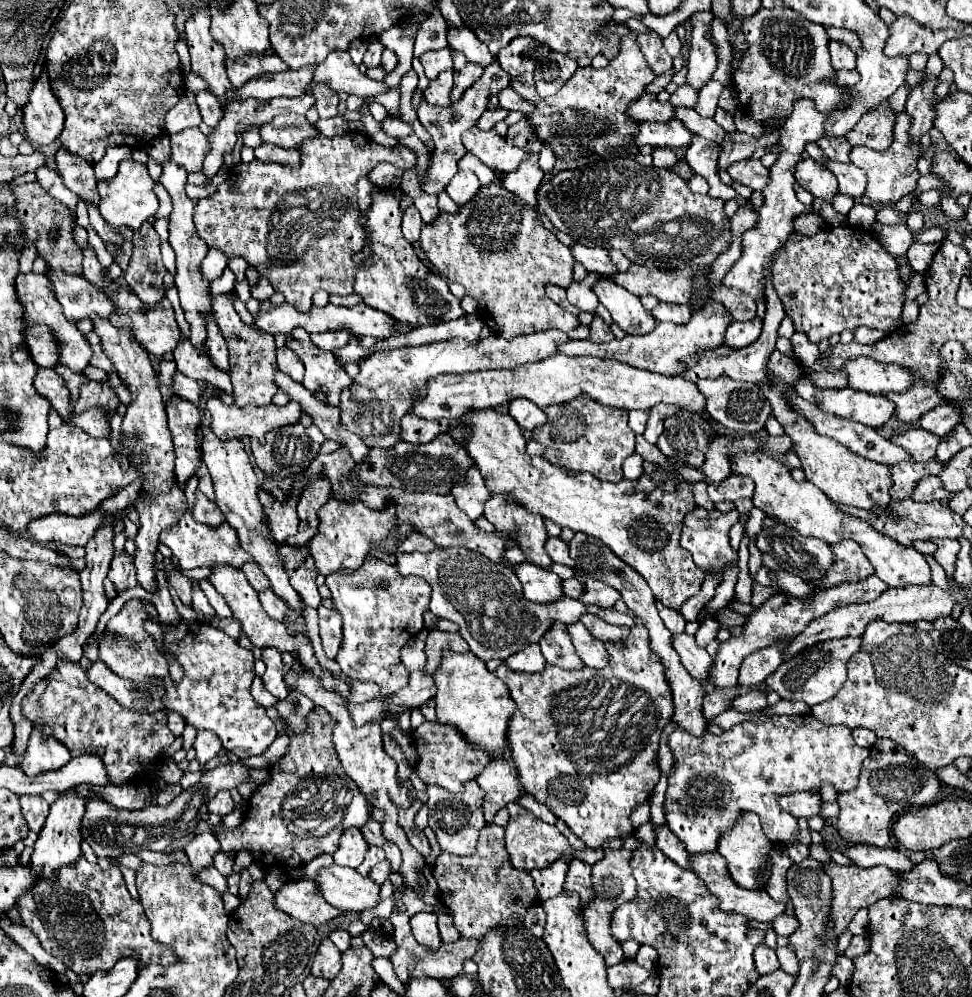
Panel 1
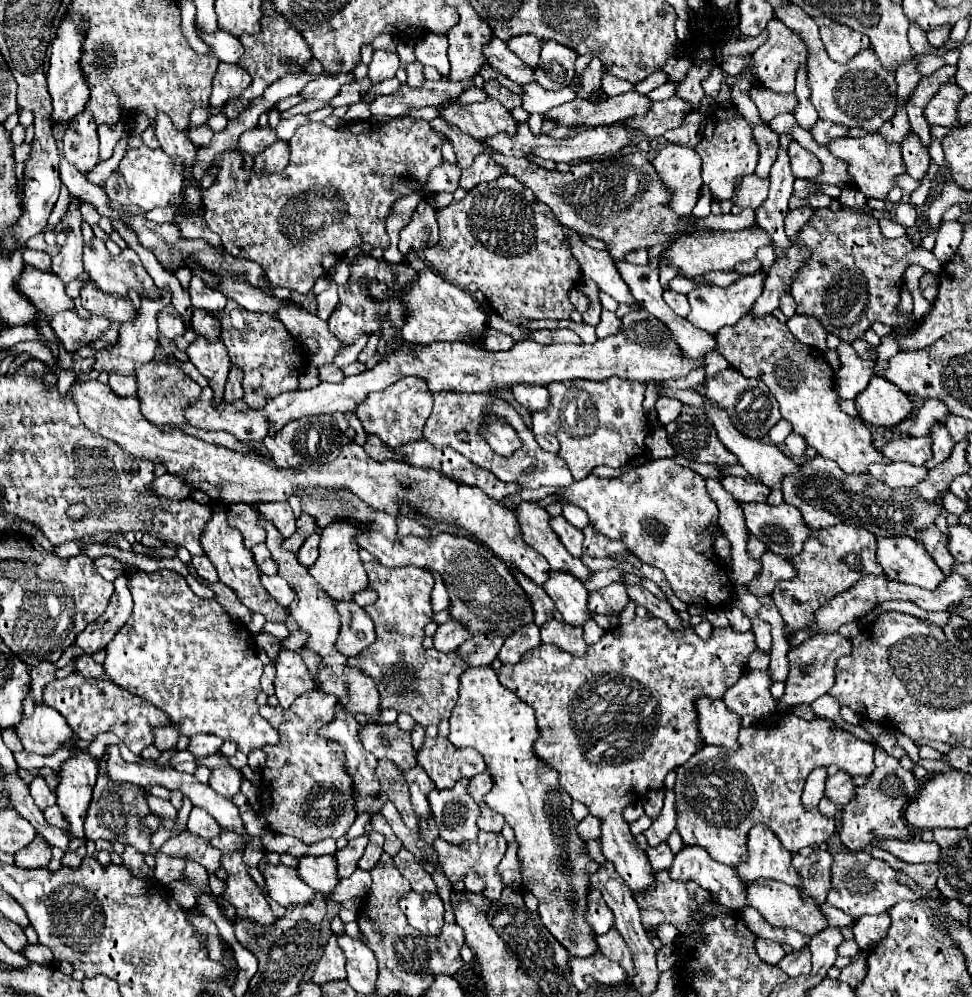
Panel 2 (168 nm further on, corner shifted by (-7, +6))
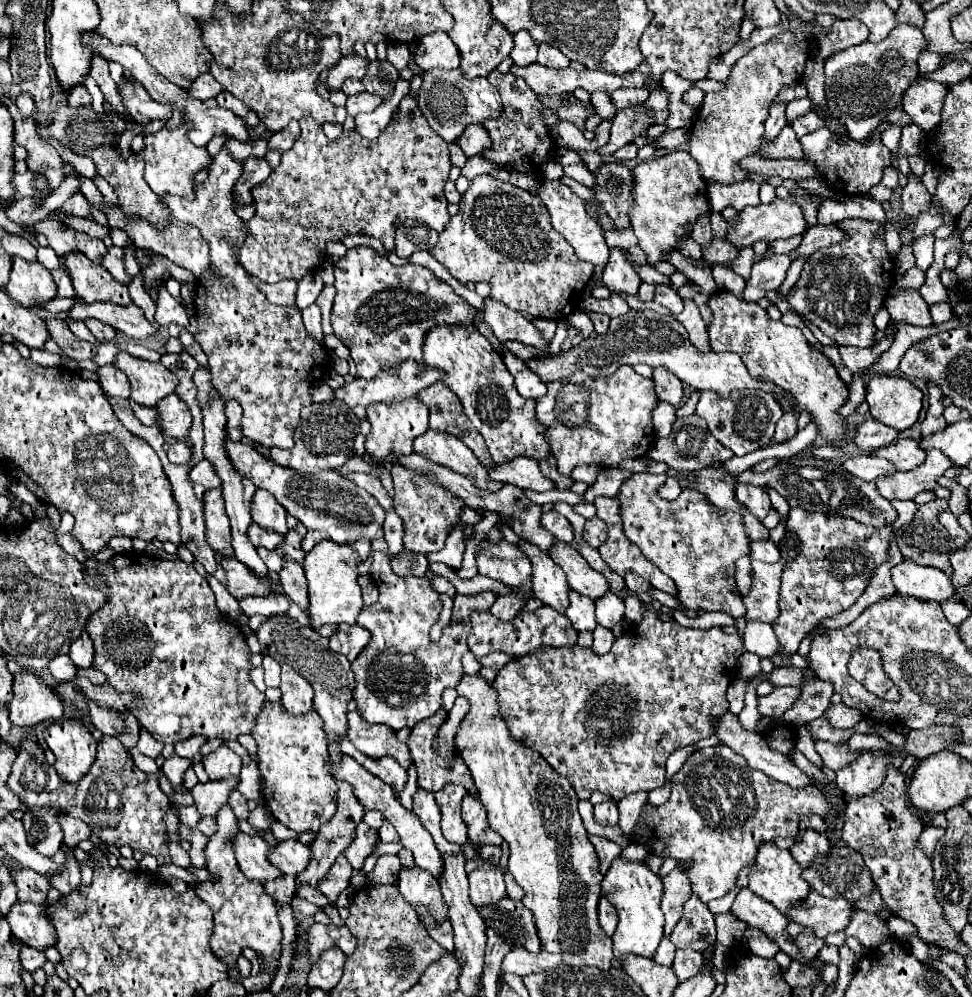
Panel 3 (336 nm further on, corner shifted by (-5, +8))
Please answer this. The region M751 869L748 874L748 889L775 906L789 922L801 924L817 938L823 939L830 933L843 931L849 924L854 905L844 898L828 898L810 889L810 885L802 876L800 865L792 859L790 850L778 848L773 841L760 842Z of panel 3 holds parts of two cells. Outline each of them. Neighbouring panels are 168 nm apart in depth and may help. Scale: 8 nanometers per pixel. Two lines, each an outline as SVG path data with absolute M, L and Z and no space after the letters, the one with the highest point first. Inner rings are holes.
M773 841L760 842L753 866L748 874L748 889L764 898L780 913L786 913L790 906L799 904L810 893L810 885L802 876L802 869L792 859L790 850L780 849Z
M810 889L803 901L790 906L783 915L789 922L797 922L811 930L817 938L823 939L830 933L845 929L849 924L853 907L854 905L844 898L828 898Z

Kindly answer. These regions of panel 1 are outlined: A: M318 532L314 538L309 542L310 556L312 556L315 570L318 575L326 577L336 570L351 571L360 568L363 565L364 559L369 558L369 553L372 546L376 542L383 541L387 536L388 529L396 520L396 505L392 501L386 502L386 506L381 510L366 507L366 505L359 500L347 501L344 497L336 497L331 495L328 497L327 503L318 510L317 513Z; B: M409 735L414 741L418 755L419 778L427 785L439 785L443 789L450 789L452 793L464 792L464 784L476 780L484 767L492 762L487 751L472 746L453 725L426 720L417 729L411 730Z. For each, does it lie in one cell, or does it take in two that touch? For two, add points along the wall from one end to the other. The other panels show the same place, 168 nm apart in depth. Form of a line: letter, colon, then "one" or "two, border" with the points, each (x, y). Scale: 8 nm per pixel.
A: one
B: one

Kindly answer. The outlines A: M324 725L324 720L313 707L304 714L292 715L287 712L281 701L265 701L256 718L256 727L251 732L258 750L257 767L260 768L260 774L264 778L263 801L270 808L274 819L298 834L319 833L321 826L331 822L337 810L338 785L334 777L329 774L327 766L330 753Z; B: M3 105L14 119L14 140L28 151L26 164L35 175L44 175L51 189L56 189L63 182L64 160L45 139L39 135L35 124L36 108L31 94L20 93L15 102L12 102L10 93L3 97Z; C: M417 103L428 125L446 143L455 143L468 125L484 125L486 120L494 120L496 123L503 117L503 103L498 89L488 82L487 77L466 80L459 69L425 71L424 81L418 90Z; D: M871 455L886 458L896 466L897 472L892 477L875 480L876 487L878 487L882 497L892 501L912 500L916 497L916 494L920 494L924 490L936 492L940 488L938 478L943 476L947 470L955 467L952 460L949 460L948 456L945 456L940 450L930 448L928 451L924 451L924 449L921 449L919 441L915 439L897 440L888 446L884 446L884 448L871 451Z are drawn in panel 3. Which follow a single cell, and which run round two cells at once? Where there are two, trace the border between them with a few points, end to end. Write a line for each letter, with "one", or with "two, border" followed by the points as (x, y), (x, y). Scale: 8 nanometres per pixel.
A: one
B: two, border (12, 103), (23, 117), (32, 117)
C: one
D: two, border (926, 451), (925, 460), (922, 463), (912, 469), (897, 471)

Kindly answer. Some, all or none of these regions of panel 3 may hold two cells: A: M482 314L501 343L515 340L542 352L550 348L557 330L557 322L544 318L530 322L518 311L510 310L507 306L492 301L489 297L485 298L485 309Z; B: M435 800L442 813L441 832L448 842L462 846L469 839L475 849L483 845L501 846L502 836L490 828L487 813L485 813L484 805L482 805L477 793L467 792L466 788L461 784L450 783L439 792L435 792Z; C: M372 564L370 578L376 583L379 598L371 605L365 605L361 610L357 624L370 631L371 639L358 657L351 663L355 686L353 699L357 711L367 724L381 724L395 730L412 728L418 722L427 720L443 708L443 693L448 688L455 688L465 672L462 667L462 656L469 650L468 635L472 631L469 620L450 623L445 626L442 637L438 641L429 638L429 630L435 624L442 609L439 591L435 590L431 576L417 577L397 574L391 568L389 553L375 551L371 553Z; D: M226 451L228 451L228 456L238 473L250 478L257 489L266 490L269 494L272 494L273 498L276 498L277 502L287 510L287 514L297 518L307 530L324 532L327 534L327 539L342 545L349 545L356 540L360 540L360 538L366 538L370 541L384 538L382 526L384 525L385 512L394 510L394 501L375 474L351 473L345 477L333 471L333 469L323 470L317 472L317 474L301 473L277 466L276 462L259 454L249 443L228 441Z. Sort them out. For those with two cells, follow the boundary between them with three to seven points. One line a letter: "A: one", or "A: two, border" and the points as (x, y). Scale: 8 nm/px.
A: two, border (533, 322), (533, 325), (550, 341)
B: two, border (467, 792), (460, 803), (460, 816), (467, 827), (467, 838)
C: one
D: two, border (347, 476), (358, 486), (365, 489), (385, 511)

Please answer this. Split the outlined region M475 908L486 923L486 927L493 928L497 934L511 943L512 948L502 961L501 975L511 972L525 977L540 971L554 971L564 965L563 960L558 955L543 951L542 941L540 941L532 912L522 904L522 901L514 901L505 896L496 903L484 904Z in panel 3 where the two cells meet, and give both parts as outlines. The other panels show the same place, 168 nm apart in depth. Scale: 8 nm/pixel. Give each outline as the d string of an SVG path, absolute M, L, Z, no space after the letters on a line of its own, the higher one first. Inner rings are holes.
M508 896L493 904L476 906L476 911L497 934L505 938L511 947L522 947L531 955L543 952L542 941L536 929L532 912L522 904Z
M513 947L502 961L501 975L511 972L525 977L540 971L554 971L563 965L564 962L558 955L546 951L539 955L531 955L522 947Z

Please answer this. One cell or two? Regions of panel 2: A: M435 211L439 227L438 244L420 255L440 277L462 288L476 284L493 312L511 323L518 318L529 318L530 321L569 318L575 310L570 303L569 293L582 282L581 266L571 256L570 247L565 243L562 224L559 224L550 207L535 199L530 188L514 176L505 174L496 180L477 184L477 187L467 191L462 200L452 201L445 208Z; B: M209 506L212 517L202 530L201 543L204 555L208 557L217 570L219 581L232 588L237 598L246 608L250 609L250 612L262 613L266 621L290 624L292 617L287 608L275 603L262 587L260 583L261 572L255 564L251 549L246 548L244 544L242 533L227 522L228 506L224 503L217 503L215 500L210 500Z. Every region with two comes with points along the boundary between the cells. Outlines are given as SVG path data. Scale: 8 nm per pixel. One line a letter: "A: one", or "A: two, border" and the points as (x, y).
A: one
B: one

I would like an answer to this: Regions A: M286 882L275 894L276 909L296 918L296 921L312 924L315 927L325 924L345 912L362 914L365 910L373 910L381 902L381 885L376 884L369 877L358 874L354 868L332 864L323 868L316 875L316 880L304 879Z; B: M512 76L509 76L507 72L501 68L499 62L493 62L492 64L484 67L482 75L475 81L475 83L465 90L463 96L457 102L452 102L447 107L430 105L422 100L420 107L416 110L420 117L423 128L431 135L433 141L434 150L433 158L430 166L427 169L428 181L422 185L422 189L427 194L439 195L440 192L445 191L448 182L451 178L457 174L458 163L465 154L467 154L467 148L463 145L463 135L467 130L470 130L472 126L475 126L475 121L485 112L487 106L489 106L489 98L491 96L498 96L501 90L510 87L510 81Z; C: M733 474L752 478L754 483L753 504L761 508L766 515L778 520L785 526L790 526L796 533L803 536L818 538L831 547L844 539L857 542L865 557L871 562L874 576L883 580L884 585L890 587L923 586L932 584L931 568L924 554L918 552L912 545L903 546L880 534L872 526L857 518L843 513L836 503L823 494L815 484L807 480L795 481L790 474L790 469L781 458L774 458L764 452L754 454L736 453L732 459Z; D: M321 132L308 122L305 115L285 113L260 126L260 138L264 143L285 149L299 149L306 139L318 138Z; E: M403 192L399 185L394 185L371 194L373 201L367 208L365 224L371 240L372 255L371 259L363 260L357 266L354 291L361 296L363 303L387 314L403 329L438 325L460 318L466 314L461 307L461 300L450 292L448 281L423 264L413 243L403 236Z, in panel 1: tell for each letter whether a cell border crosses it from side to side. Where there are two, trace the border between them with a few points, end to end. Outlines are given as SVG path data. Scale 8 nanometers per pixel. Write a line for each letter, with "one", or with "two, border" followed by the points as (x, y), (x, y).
A: two, border (316, 880), (316, 887), (322, 895), (331, 904), (346, 911)
B: one
C: one
D: one
E: one

